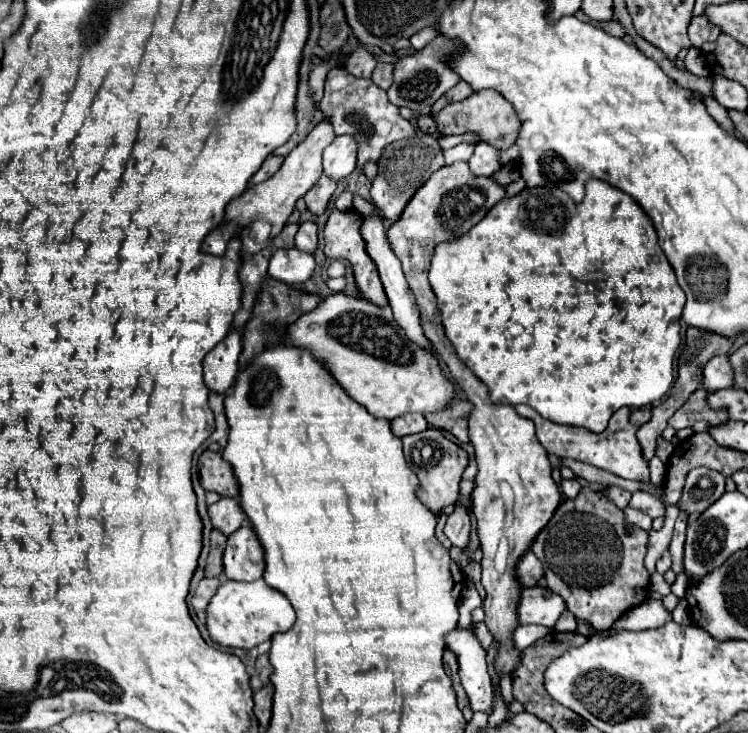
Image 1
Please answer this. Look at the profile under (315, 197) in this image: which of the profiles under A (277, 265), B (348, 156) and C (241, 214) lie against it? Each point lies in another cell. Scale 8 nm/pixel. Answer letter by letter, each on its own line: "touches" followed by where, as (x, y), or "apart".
A: apart
B: touches (329, 178)
C: touches (312, 186)

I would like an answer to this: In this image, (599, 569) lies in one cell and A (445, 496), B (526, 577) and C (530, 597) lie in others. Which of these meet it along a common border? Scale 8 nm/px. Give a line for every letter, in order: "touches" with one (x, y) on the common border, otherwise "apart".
A: apart
B: touches (538, 559)
C: touches (559, 596)

